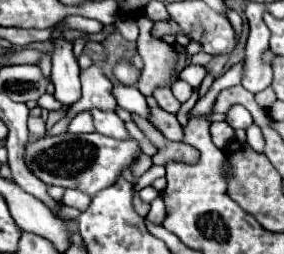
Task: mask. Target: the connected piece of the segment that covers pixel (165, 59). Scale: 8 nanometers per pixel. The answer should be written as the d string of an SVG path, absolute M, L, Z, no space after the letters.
M139 18L139 56L143 58L145 66L141 72L141 80L137 82L137 88L149 96L155 86L171 86L175 78L175 68L177 68L177 54L173 48L161 40L155 40L147 32L147 18Z

